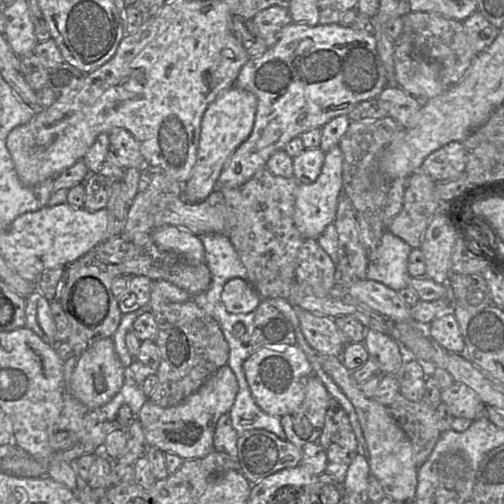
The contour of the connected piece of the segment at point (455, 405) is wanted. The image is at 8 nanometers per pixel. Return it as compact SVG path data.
M455 382L450 387L441 390L441 400L456 418L477 420L487 418L486 405L468 386Z

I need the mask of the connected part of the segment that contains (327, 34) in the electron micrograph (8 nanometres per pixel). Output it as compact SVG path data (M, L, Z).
M291 23L279 30L279 32L277 33L277 39L277 42L272 47L270 47L263 55L251 58L241 68L239 75L235 81L235 85L237 87L253 93L257 98L255 122L253 130L248 139L236 149L230 160L221 171L216 183L216 188L237 187L246 183L258 171L265 169L268 159L274 152L284 150L286 144L289 143L292 139L300 137L301 134L306 131L322 128L329 121L336 117L348 115L359 103L363 101L377 99L380 93L385 89L385 87L388 86L386 70L377 51L377 40L373 33L358 32L349 26L343 26L341 24L308 26L301 23Z

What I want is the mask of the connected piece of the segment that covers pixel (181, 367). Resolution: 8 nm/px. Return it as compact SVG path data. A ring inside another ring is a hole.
M154 281L147 305L157 323L158 332L154 343L160 352L156 372L158 382L148 400L164 408L175 406L199 389L220 367L227 365L229 345L213 317L191 300L182 303L165 300Z

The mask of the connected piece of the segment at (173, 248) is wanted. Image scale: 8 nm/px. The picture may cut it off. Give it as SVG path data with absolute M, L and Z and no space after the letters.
M165 225L153 231L152 239L159 249L176 254L190 265L204 263L205 250L200 236L190 231Z

